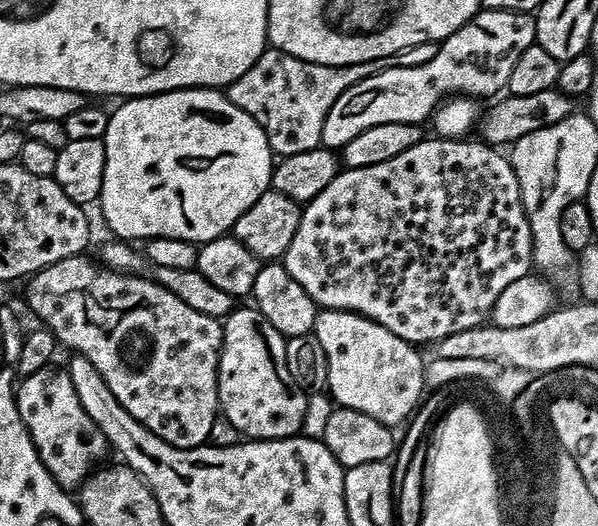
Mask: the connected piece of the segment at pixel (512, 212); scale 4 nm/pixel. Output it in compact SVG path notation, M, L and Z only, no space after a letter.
M423 138L418 144L411 146L411 150L403 150L403 154L390 158L388 162L375 162L375 166L345 168L338 171L335 179L327 182L327 186L319 190L317 197L302 207L299 230L295 230L295 238L291 238L291 246L287 246L283 257L283 265L290 272L291 278L295 278L310 294L365 292L364 316L379 322L379 326L387 326L391 334L414 346L428 346L436 340L447 338L447 334L482 327L490 319L490 309L495 306L499 294L503 293L511 282L530 275L534 267L531 226L524 212L519 179L512 169L510 157L504 151L477 138L434 139Z

